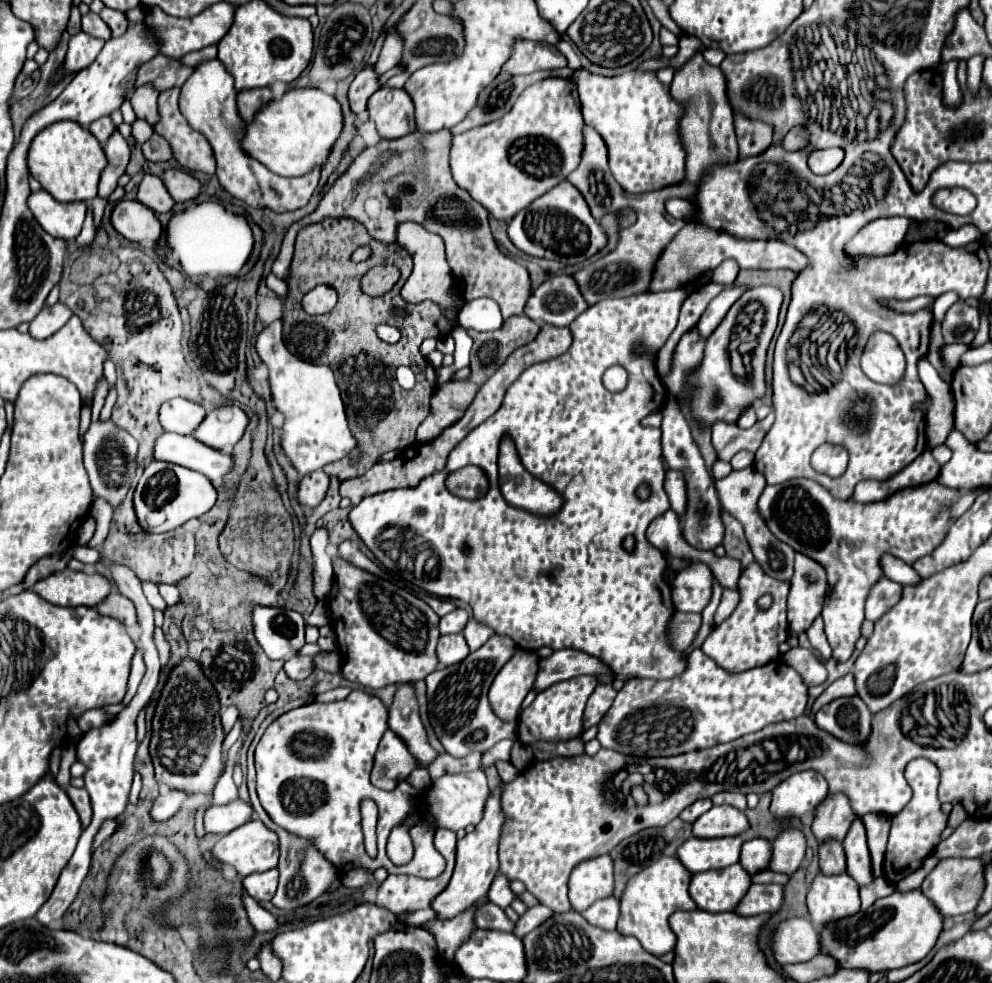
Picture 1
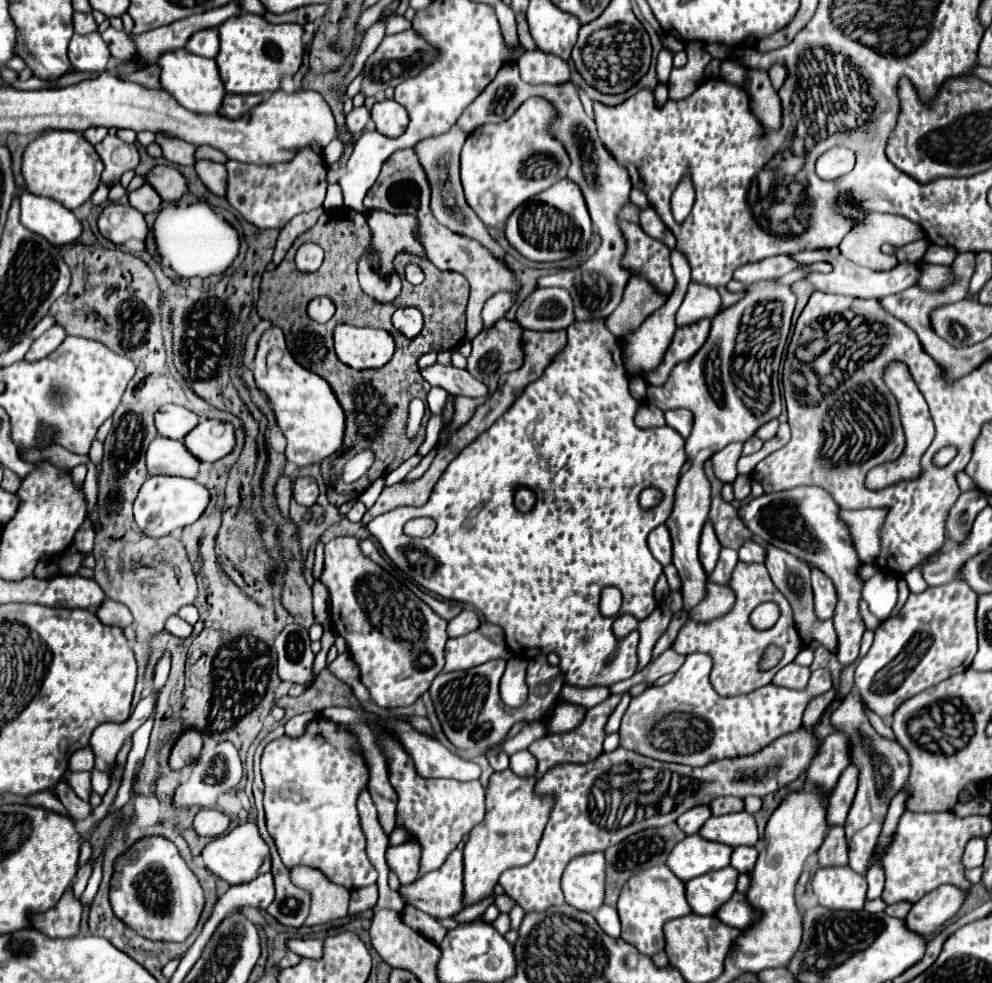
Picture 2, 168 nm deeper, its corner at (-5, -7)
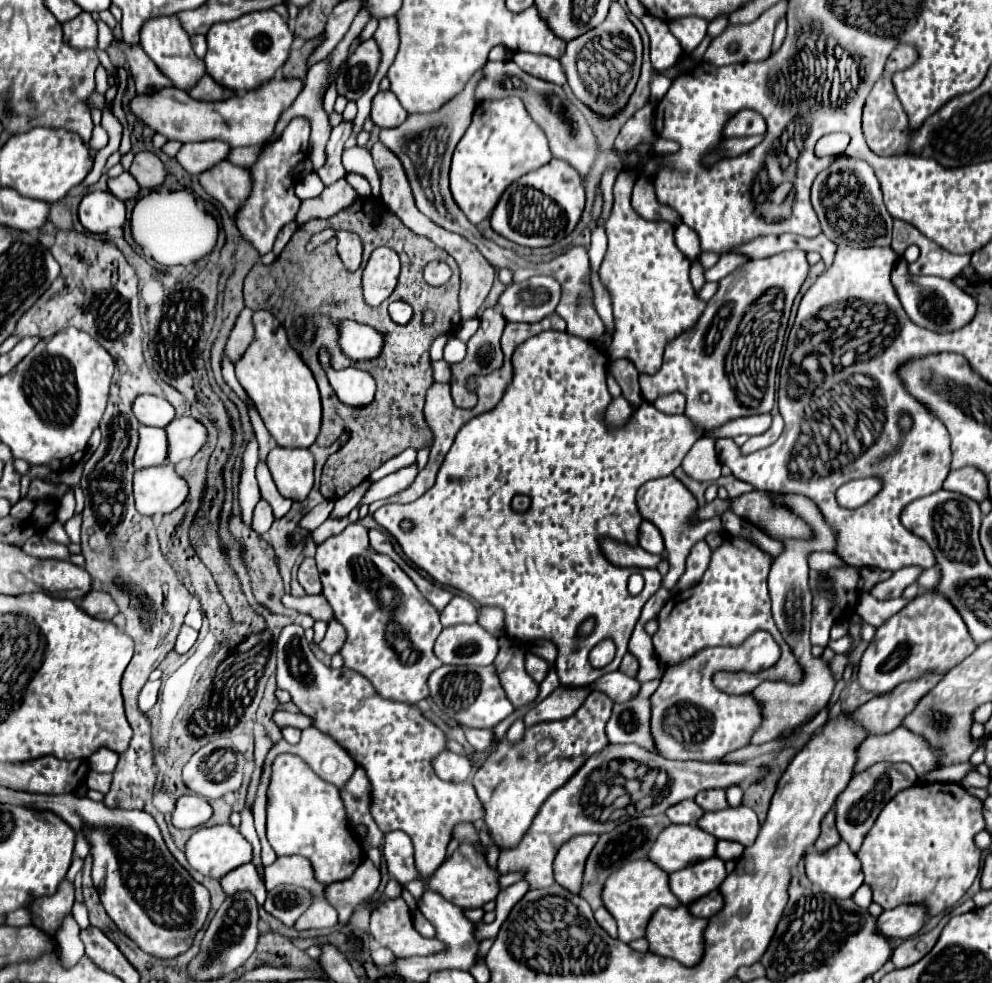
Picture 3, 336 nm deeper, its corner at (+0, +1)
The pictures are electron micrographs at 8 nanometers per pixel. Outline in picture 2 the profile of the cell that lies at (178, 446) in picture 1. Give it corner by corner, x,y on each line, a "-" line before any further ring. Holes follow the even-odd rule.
156,436
148,446
146,466
148,466
148,474
194,478
198,474
200,462
186,450
182,442

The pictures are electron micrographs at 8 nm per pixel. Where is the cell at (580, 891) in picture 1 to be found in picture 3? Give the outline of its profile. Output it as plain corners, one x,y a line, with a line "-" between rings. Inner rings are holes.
585,834
571,838
565,846
555,856
553,862
553,872
555,872
555,882
567,888
573,894
581,894
583,888
583,872
585,872
585,862
589,858
589,852
597,844
595,834

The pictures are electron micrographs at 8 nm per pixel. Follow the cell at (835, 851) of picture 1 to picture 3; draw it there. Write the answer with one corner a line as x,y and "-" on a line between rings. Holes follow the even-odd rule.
831,810
831,812
823,818
823,824
821,824
821,836
817,838
815,848
817,848
819,852
825,852
825,850
837,846
839,842
841,842
841,836
839,836
839,832
837,832
837,828
835,828
835,812

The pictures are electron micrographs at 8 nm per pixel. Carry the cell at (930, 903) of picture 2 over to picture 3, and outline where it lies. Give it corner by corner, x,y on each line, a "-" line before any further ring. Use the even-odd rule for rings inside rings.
905,904
905,906
897,906
893,910
885,910
877,918
877,926
891,940
895,940
895,938
905,940
905,938
919,934
923,924
927,922
927,916
929,914
927,914
925,904
923,906
921,904

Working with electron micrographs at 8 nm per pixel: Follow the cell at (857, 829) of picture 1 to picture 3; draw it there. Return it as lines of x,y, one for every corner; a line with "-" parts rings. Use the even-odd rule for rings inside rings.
881,762
881,764
875,764
875,766
867,768
865,772
851,778
851,782
847,784
847,790
835,802
835,812
837,812
837,830
839,830
841,838
849,844
849,848
853,852
857,852
861,848
863,838
871,830
873,822
877,820
877,816
885,808
885,804
899,790
905,790
905,788
913,786
915,780
917,780
915,770
905,762
901,762
901,770
897,766
893,766
893,764

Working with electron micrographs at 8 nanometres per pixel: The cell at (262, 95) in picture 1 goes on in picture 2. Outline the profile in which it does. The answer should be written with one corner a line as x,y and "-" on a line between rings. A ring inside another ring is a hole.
226,94
218,114
226,116
226,118
238,118
244,112
248,112
250,108
258,106
260,102
262,102
262,96
258,96
258,94

